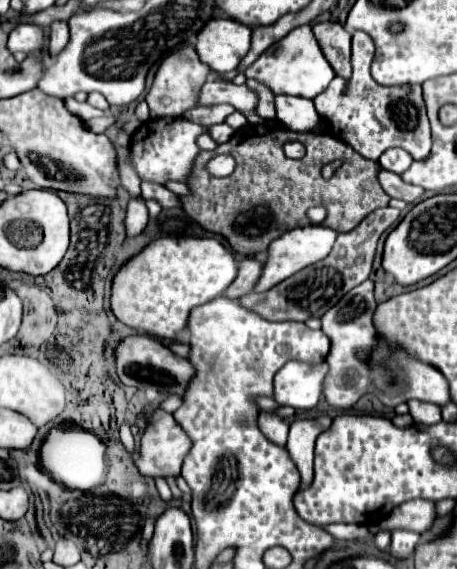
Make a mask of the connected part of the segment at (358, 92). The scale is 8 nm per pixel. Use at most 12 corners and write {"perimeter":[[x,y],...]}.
{"perimeter":[[371,36],[352,37],[349,80],[313,102],[327,132],[369,160],[431,152],[421,86],[371,76]]}

